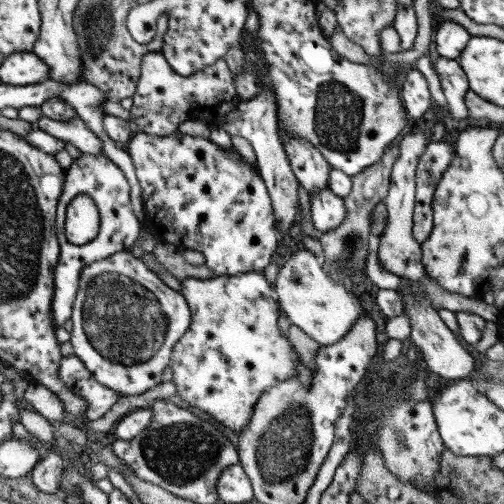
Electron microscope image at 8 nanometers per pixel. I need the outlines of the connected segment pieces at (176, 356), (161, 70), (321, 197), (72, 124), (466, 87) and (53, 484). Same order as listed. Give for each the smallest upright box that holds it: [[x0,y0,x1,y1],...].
[[171,271,300,434],[129,51,240,135],[310,188,346,234],[35,114,105,156],[433,56,471,120],[31,449,65,494]]

